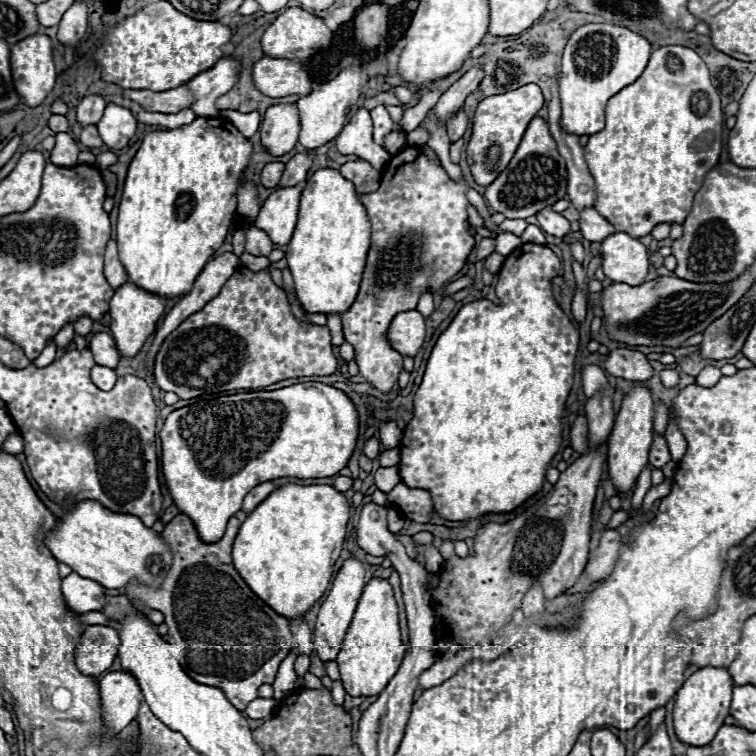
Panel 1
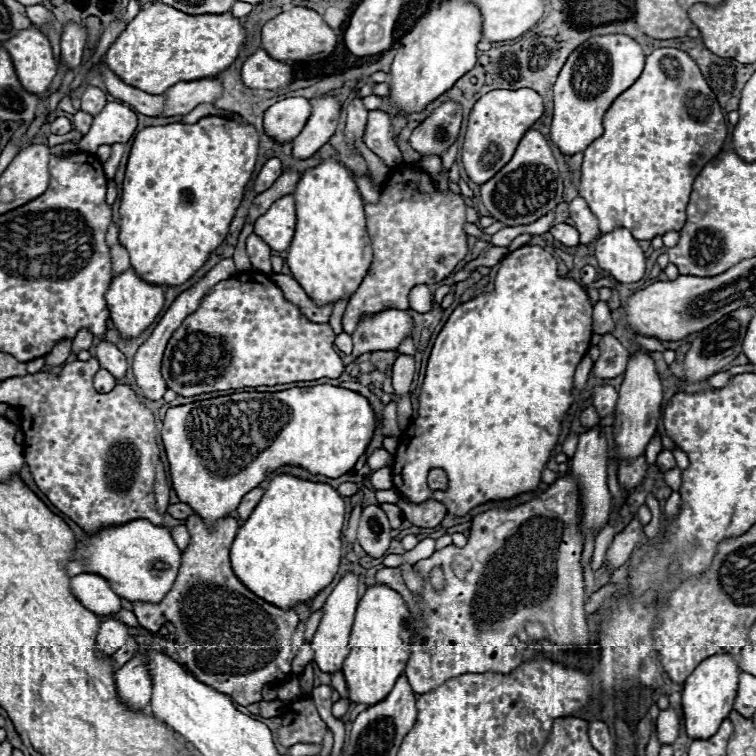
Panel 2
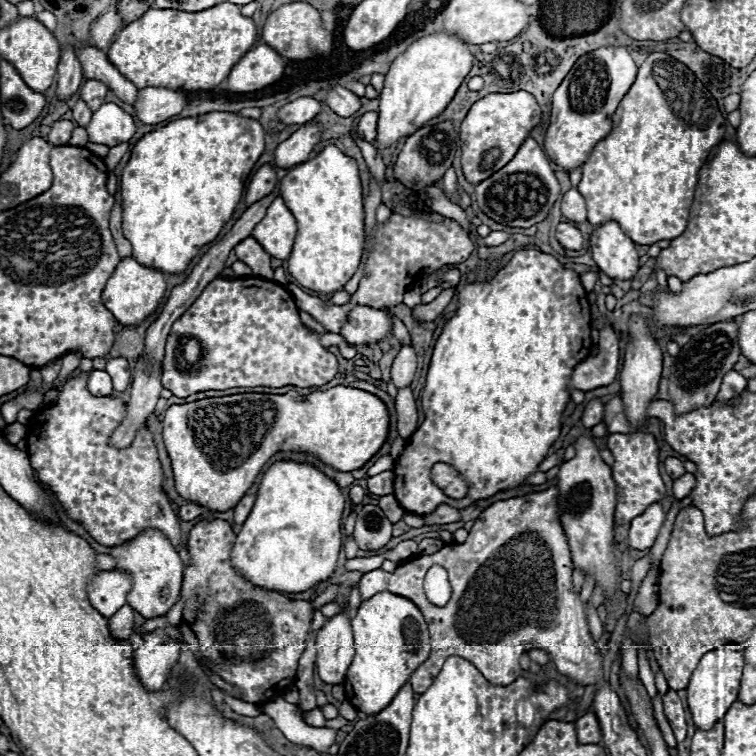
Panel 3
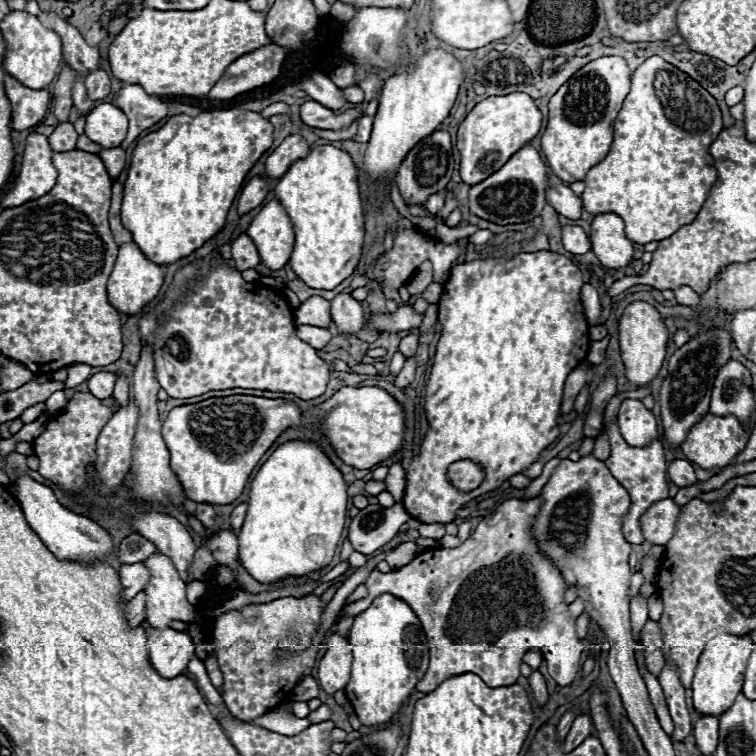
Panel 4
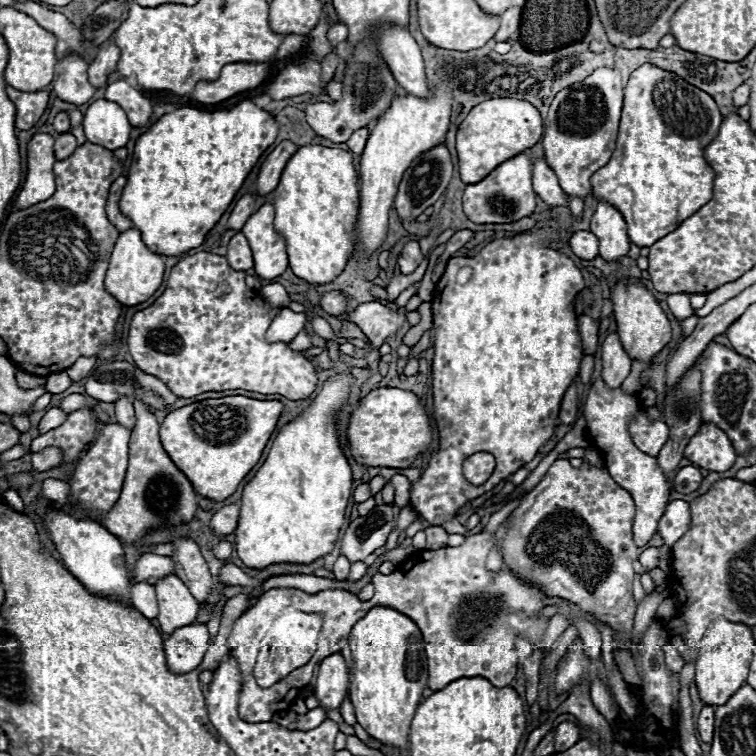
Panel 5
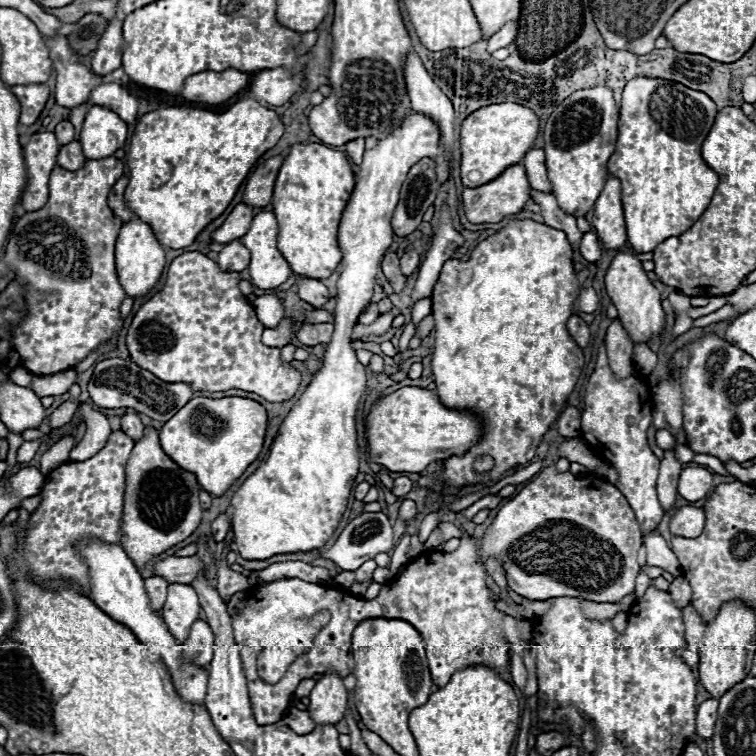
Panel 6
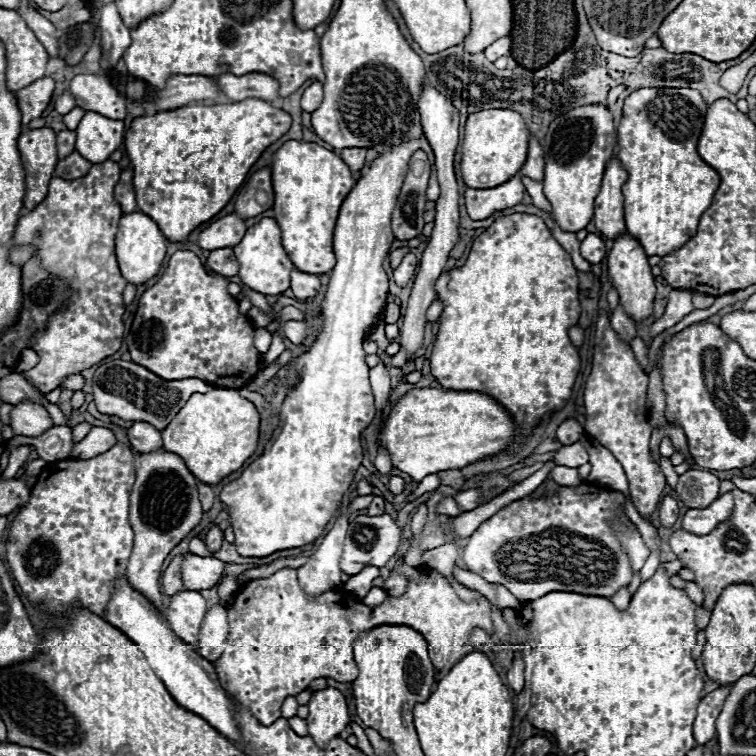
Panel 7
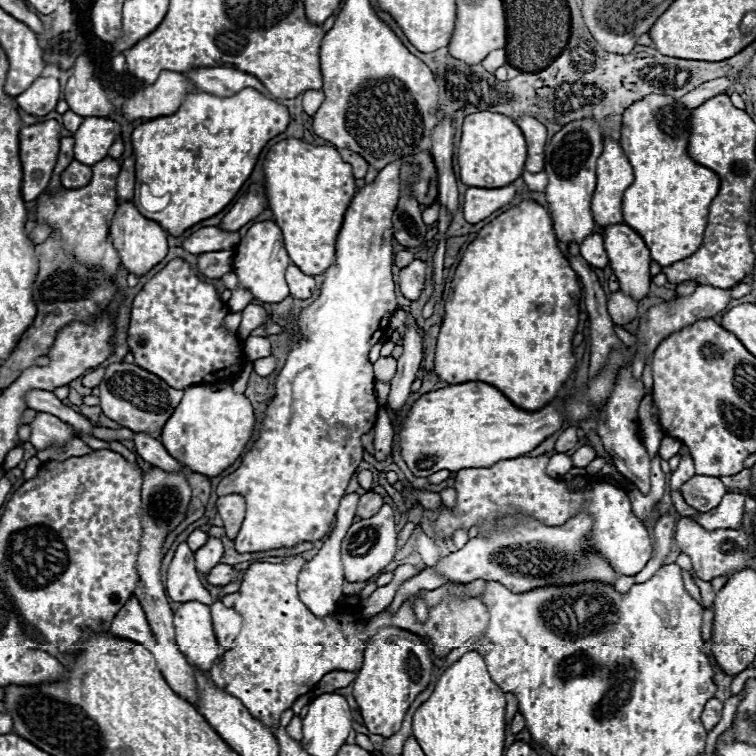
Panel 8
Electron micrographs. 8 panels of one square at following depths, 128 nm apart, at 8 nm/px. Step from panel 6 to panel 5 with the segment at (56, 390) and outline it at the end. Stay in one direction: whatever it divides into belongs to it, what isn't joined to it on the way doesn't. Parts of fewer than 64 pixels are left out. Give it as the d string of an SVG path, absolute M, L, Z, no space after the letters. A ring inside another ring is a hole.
M18 372L16 374L16 384L24 390L30 390L30 388L36 388L38 384L42 384L44 378L40 376L34 376L34 374L28 374L28 372Z

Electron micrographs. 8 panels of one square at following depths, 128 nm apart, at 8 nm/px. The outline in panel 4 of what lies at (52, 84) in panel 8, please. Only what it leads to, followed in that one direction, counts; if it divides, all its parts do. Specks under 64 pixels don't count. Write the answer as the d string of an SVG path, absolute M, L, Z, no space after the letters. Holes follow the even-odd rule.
M6 74L6 96L12 104L14 130L28 130L36 126L44 118L50 102L48 90L30 90L10 74Z

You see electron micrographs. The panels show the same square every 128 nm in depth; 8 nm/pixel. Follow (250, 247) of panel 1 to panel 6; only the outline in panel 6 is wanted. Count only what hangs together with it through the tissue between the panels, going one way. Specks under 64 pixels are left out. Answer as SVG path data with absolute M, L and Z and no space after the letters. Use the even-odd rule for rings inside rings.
M232 240L224 246L224 250L218 256L218 264L220 268L224 268L226 272L242 272L248 268L250 264L250 250L240 242L240 240Z

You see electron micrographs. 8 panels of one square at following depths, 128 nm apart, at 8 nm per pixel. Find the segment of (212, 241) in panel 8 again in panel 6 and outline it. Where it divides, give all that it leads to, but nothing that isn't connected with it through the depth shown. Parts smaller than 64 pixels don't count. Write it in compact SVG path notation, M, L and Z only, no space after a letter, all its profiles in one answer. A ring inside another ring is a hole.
M238 204L230 212L226 222L212 234L212 240L220 242L220 244L228 244L232 240L242 238L248 232L248 228L250 228L252 218L254 218L254 208L248 206L248 204Z

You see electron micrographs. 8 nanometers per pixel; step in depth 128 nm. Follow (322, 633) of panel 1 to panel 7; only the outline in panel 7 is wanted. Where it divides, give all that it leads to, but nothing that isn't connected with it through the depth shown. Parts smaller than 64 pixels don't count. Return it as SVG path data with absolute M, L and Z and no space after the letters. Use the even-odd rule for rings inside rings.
M336 688L316 690L308 702L308 734L314 742L324 748L328 740L338 736L348 726L348 710L344 694Z

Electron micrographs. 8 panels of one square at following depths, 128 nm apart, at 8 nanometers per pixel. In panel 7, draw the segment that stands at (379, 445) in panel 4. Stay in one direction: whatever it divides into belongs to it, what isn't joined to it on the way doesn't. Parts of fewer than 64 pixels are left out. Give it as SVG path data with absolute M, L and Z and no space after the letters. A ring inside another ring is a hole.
M420 388L406 392L392 406L378 432L378 444L388 450L392 468L412 478L424 478L440 470L460 470L488 458L506 448L514 434L516 428L510 414L486 394Z

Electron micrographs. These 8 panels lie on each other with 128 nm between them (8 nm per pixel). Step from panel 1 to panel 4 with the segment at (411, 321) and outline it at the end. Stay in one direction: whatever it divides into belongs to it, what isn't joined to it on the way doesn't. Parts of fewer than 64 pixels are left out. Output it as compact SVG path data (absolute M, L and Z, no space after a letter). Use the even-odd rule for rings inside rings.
M338 294L332 300L332 320L340 334L356 336L362 328L366 328L366 314L358 300L350 298L350 294Z

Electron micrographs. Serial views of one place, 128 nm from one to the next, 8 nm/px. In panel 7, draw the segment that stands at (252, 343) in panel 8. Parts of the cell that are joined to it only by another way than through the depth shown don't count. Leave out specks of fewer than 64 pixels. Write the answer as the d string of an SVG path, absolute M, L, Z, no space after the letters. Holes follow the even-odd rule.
M258 328L258 330L256 330L256 336L254 336L256 348L264 354L264 352L268 352L270 342L272 342L272 334L270 334L266 328Z

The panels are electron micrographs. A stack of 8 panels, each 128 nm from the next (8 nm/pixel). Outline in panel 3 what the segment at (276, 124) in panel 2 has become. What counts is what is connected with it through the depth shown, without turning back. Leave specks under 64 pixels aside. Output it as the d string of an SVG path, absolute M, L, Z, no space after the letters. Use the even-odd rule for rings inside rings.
M300 96L288 104L284 104L276 116L282 124L306 124L314 120L320 112L320 102L308 96Z

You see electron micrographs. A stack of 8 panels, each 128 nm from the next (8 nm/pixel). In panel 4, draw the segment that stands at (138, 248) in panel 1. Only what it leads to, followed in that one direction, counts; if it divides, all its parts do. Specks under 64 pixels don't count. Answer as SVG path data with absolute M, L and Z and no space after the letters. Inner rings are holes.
M240 108L202 112L198 116L172 116L160 130L138 140L128 168L122 202L122 224L132 232L134 244L156 264L172 264L204 246L226 222L228 210L256 160L272 146L272 124L258 112Z

